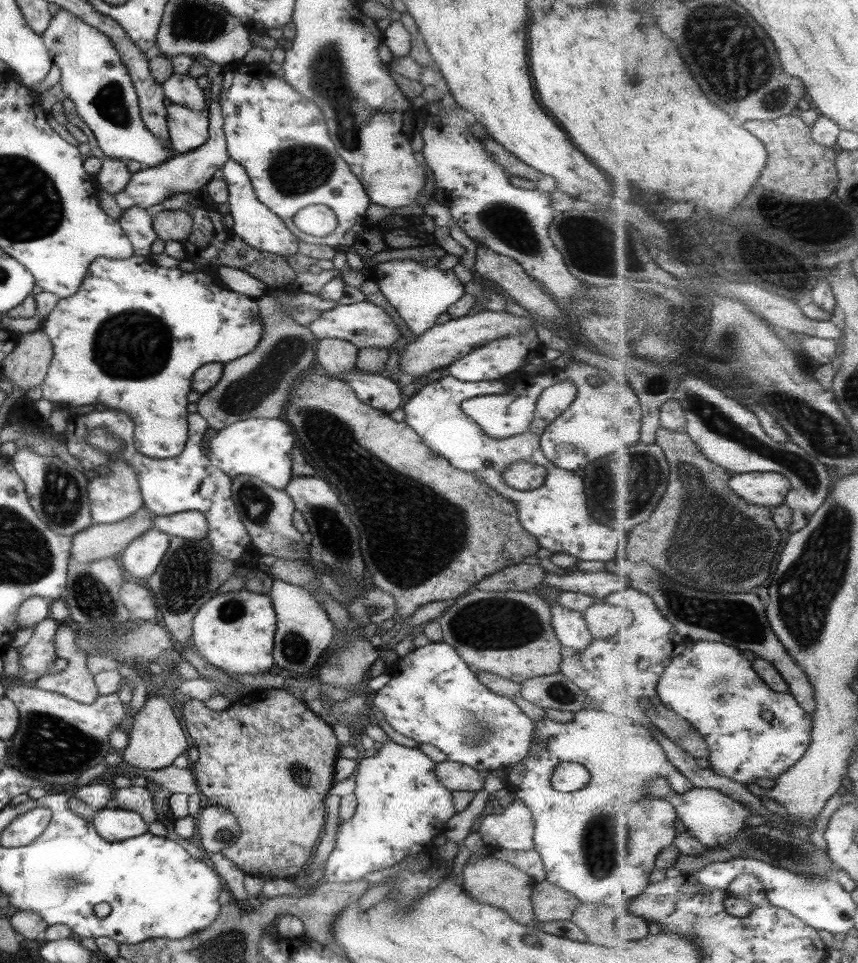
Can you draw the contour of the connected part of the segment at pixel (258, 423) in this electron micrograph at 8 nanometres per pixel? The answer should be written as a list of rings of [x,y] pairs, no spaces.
[[[278,418],[239,419],[239,422],[218,430],[215,436],[206,442],[204,453],[210,460],[210,465],[231,479],[237,475],[252,476],[270,487],[284,490],[292,477],[291,448],[297,442],[291,432],[291,428]]]

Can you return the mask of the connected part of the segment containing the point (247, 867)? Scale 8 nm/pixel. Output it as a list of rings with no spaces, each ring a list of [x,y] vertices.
[[[263,688],[252,690],[245,696],[241,696],[237,703],[229,705],[221,712],[213,712],[207,709],[203,702],[189,699],[182,706],[183,720],[185,721],[185,730],[191,738],[191,744],[197,749],[197,760],[193,763],[191,772],[194,774],[198,794],[207,797],[207,805],[215,805],[224,808],[231,813],[240,827],[240,835],[234,844],[227,845],[219,851],[227,860],[230,860],[235,866],[242,870],[244,874],[259,875],[263,878],[291,878],[300,870],[305,868],[307,860],[311,860],[311,854],[314,852],[316,843],[318,842],[319,832],[324,826],[324,803],[327,792],[332,788],[332,772],[334,762],[337,758],[336,744],[337,739],[332,728],[327,725],[319,716],[311,712],[305,704],[301,704],[297,699],[293,698],[289,692],[284,692],[275,688]]]

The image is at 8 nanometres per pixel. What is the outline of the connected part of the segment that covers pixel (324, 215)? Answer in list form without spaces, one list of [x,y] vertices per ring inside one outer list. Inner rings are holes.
[[[321,204],[301,208],[293,216],[292,221],[301,232],[317,239],[331,234],[337,226],[337,219],[333,211]]]

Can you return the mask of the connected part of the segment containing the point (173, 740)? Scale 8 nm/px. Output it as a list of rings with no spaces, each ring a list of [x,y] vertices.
[[[147,698],[144,705],[130,715],[127,746],[122,750],[123,761],[141,770],[159,770],[171,765],[179,754],[188,750],[185,734],[173,715],[171,706],[165,698]]]

